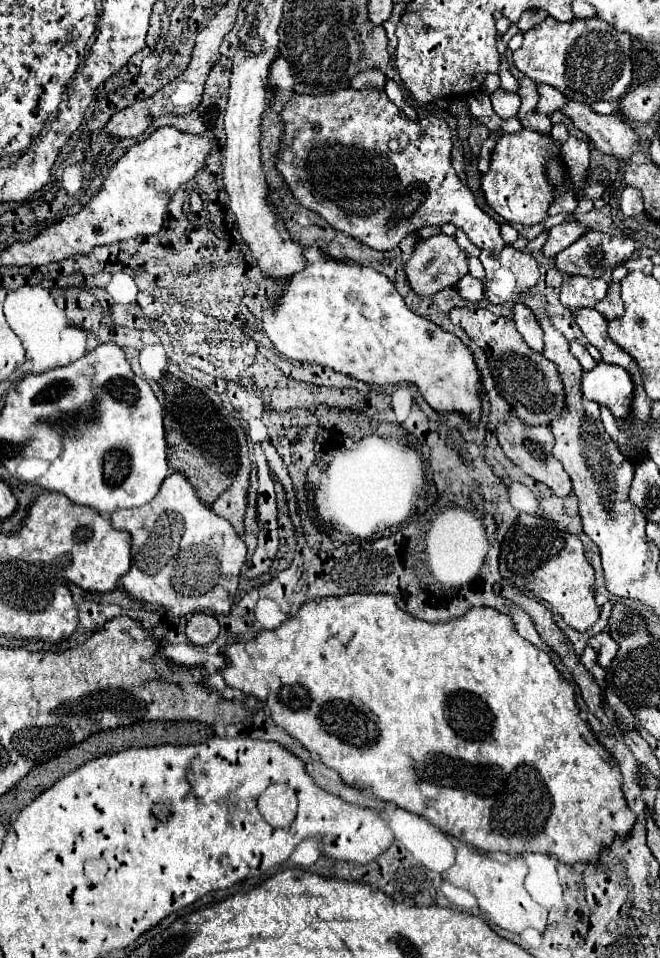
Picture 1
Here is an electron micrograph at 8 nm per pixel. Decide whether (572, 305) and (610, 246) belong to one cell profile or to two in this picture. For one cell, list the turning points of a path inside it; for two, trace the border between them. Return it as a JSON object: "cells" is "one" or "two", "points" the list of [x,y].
{"cells":"two","points":[[565,277],[580,275],[594,278],[607,278]]}

